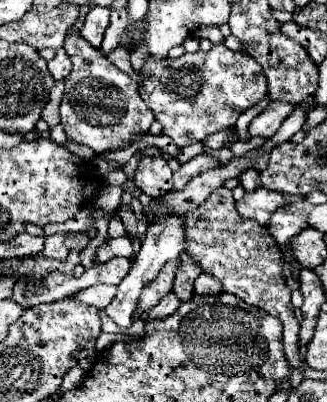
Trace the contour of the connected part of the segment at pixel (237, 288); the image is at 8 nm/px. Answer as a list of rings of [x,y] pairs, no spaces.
[[[222,187],[216,189],[196,211],[186,213],[186,251],[200,261],[204,273],[210,273],[222,281],[224,291],[250,305],[256,305],[258,309],[264,309],[268,315],[282,321],[288,363],[292,367],[300,367],[302,357],[298,353],[298,321],[294,317],[294,307],[290,303],[290,291],[282,269],[282,251],[278,243],[272,241],[268,227],[262,227],[258,221],[242,219],[236,213],[232,193]]]

